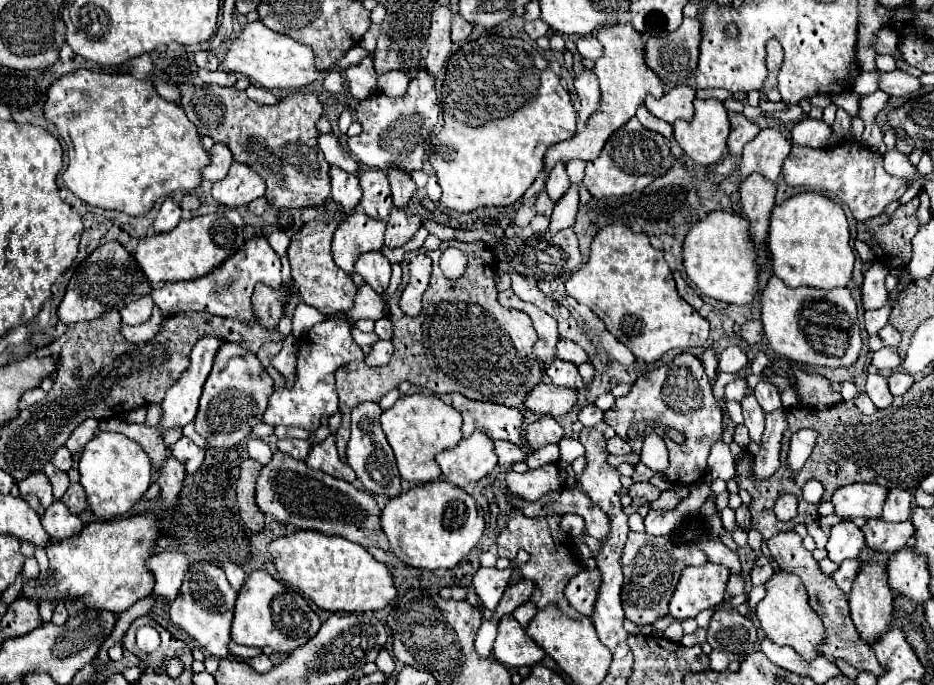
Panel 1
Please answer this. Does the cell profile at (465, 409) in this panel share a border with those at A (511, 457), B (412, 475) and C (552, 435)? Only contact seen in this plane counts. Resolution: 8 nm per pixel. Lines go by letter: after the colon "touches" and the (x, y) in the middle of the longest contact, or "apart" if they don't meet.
A: touches (511, 443)
B: touches (461, 417)
C: touches (524, 435)

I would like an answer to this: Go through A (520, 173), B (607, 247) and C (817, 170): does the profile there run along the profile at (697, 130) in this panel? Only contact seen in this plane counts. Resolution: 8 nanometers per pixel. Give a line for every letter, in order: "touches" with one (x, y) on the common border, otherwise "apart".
A: apart
B: apart
C: apart

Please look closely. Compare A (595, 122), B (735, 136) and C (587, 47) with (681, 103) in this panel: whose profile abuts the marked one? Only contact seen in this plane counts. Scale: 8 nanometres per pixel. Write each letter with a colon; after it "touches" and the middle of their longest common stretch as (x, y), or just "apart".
A: touches (653, 97)
B: apart
C: apart

